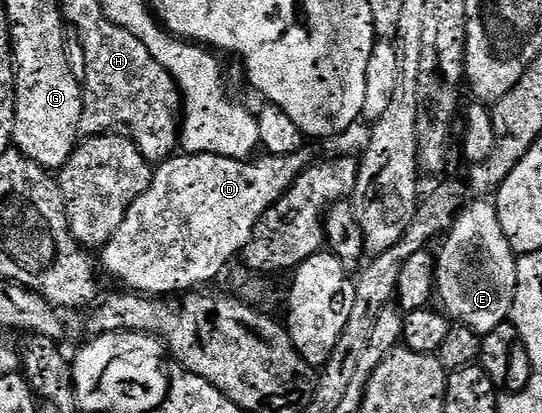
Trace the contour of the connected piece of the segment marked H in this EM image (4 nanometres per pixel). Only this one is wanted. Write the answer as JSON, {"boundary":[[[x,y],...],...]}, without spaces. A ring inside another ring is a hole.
{"boundary":[[[110,19],[110,21],[98,21],[90,29],[90,42],[85,42],[84,52],[87,62],[92,63],[92,73],[94,69],[94,93],[98,97],[102,97],[102,105],[106,109],[111,109],[110,117],[118,125],[127,125],[130,128],[128,131],[129,136],[132,138],[133,143],[138,146],[139,152],[143,158],[156,161],[155,163],[162,163],[167,160],[179,148],[180,145],[180,126],[178,127],[178,121],[180,125],[180,118],[184,113],[184,100],[183,95],[180,92],[178,82],[175,81],[174,76],[166,70],[160,63],[156,61],[152,51],[148,49],[136,35],[132,35],[124,27],[120,27],[117,20]]]}

